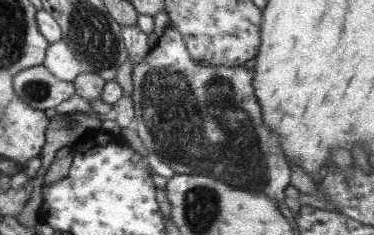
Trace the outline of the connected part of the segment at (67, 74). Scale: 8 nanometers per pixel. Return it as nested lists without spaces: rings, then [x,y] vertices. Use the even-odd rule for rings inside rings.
[[[64,40],[49,44],[44,63],[59,80],[73,83],[81,72],[80,62]]]

